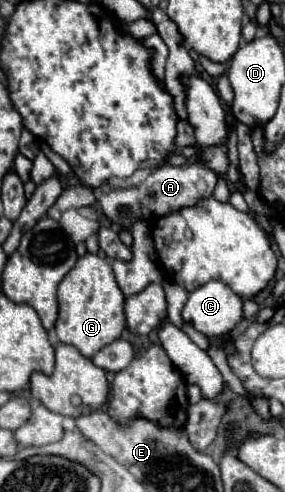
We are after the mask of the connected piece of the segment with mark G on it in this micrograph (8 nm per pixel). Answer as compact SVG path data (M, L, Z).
M85 254L59 284L59 318L55 332L59 342L75 346L85 358L93 358L103 346L111 344L125 330L125 296L117 290L111 266L97 254Z

